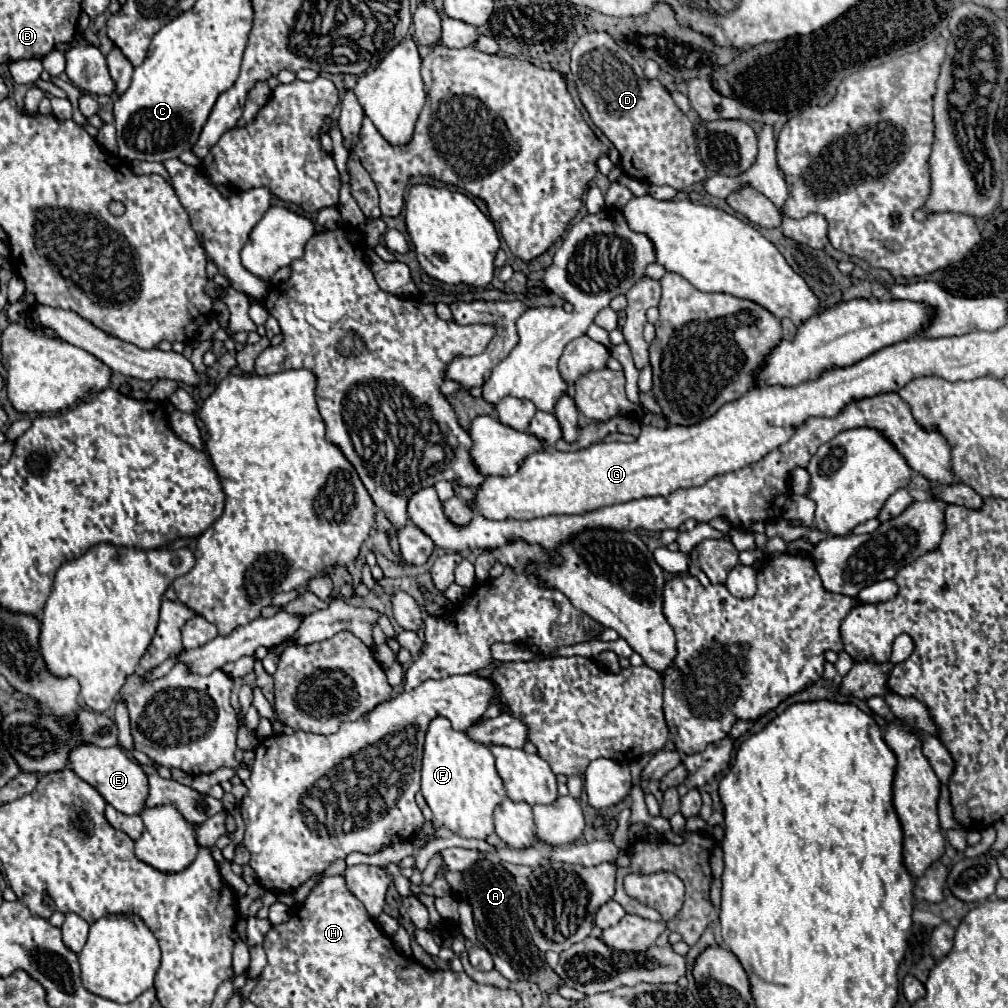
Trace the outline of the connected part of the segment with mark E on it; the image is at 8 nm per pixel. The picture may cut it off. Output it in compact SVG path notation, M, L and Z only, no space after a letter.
M84 744L70 752L70 768L88 784L92 784L110 806L114 806L122 814L142 814L148 798L148 776L138 762L124 756L120 748L94 748L92 744Z

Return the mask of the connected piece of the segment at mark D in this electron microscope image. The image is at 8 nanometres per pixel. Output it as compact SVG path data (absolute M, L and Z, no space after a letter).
M606 32L584 34L572 48L572 78L594 124L620 152L622 172L644 184L668 184L684 190L706 178L698 160L694 126L658 80L648 80L640 64L620 50Z

